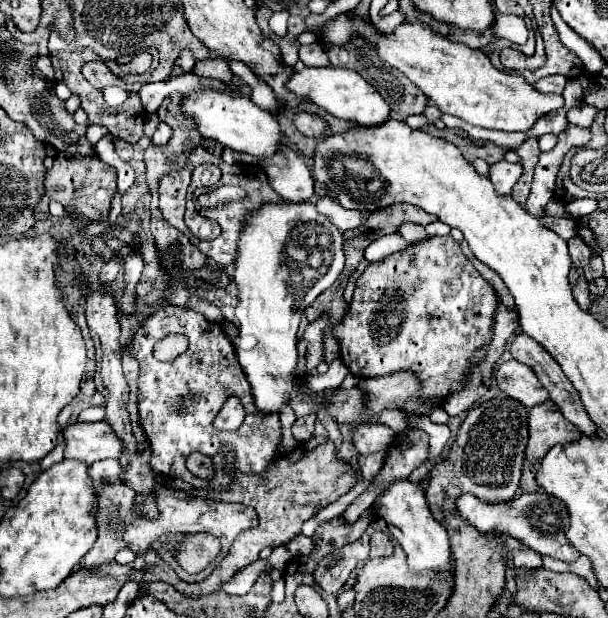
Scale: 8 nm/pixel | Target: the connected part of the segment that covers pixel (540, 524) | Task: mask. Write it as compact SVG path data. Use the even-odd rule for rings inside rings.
M535 491L535 493L521 495L509 503L487 505L467 493L457 499L457 509L479 531L499 531L501 535L509 535L509 537L521 541L523 545L527 545L529 549L533 549L541 555L551 555L559 561L573 563L579 559L579 553L575 551L575 547L571 547L569 539L565 537L565 531L569 527L567 507L561 499L555 499L553 495Z

